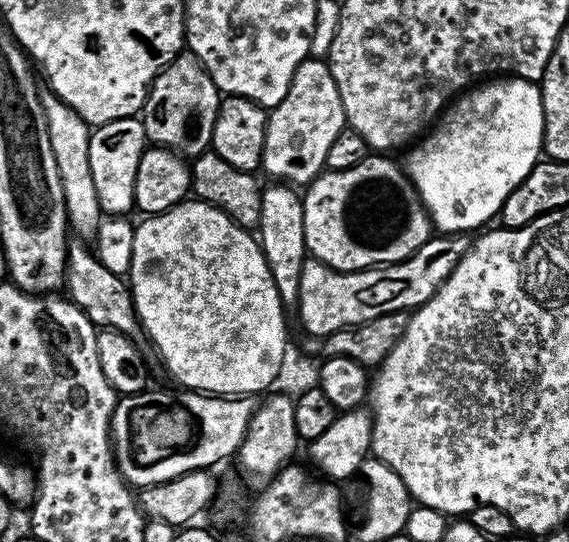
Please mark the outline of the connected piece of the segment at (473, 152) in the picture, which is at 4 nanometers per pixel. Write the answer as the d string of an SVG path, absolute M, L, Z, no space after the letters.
M500 76L495 80L485 82L488 82L485 86L478 87L479 85L477 85L467 92L461 93L441 113L435 125L407 151L407 153L409 152L408 159L402 162L403 169L406 171L409 180L411 180L413 188L416 189L416 194L420 198L421 204L428 211L428 217L432 219L433 227L444 236L460 236L468 232L464 230L476 230L479 226L486 225L491 218L495 219L504 206L505 200L510 196L510 192L514 192L524 183L528 173L535 168L536 163L541 161L542 158L544 148L544 109L540 99L539 85L534 82L527 82L525 78L517 78L515 76Z

